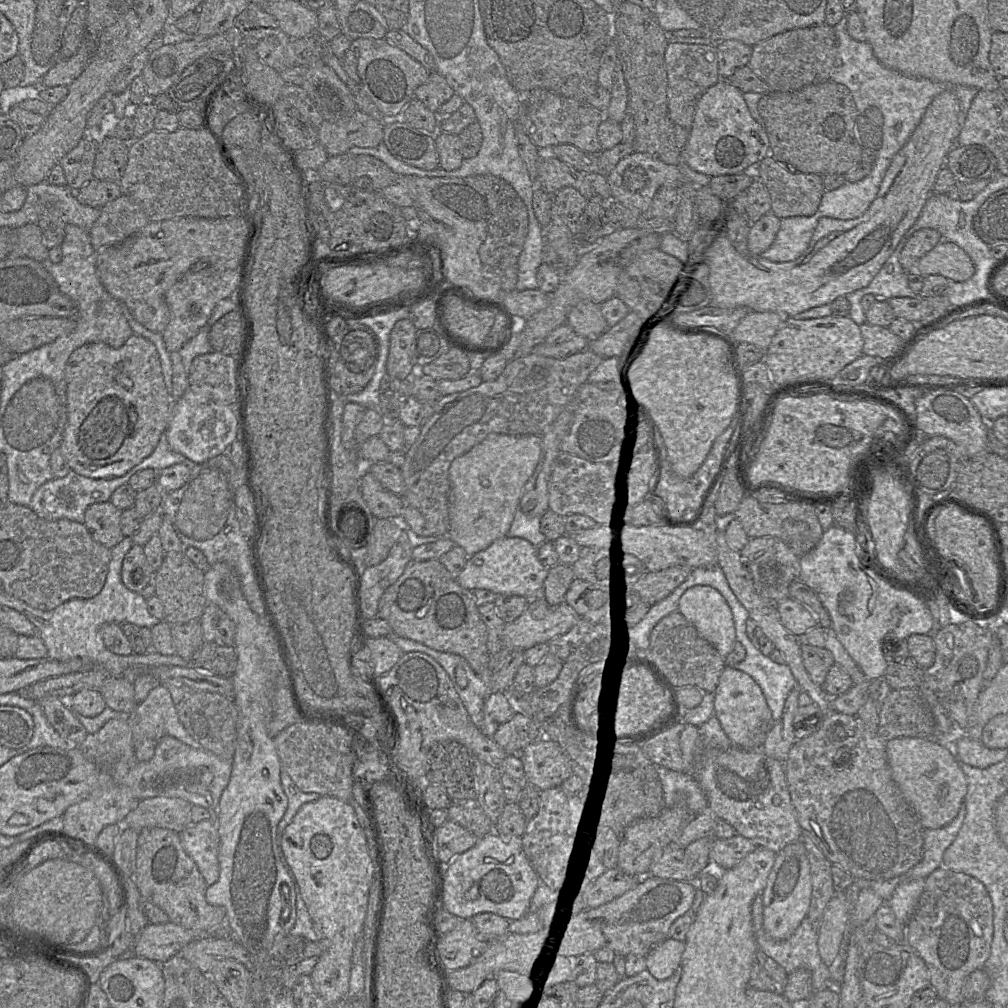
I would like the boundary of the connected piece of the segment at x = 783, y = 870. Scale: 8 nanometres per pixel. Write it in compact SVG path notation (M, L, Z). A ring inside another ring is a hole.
M802 841L786 845L776 854L776 859L761 893L763 903L763 928L773 940L789 938L806 917L810 906L812 882L810 863Z

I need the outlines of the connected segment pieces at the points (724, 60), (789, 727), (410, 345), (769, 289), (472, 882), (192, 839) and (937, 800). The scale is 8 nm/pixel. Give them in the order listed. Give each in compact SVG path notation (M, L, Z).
M737 40L723 41L716 46L718 73L721 79L728 80L737 68L748 65L752 46Z
M799 687L794 688L789 693L784 705L782 718L772 723L762 746L763 752L768 757L782 763L785 763L790 749L796 742L793 722L799 708L798 699L800 693L801 689Z
M409 319L395 323L389 337L386 361L387 375L395 380L410 380L416 373L413 364L414 339L417 329Z
M945 90L937 95L927 107L906 144L893 157L879 191L866 212L851 220L821 218L808 248L798 259L785 263L771 262L761 255L737 250L725 235L720 236L708 260L708 269L711 273L712 306L720 309L747 307L753 312L774 312L783 317L795 317L799 313L831 304L840 296L868 286L914 225L928 197L933 193L936 177L945 166L947 155L956 145L961 130L959 112L959 102L952 91Z
M492 831L479 838L472 848L456 856L446 865L442 908L460 920L471 920L472 917L480 913L494 913L507 920L517 920L528 912L537 883L538 876L523 852L520 839L507 840Z
M213 820L189 824L180 833L181 844L197 865L208 886L219 878L220 838Z
M895 738L886 743L886 755L892 778L917 813L923 829L942 828L957 816L967 793L967 782L952 746L940 745L932 739Z

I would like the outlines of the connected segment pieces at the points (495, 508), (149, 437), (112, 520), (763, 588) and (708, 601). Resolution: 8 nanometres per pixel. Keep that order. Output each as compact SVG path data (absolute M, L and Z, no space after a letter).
M491 433L465 454L455 458L449 467L448 495L449 530L447 536L460 546L466 555L486 549L494 540L507 536L515 512L519 509L525 483L533 474L541 454L539 435L506 435Z
M134 333L119 348L103 342L84 344L71 353L65 381L67 422L58 450L72 471L94 479L120 477L153 452L167 429L175 401L166 389L160 359L151 341Z
M109 501L95 503L87 507L83 524L96 542L111 549L124 537L121 513L122 510Z
M776 537L749 538L747 544L740 551L743 561L752 575L757 593L764 599L768 599L774 604L784 601L789 596L789 586L795 579L799 579L800 557L798 557L783 541Z
M706 585L689 588L679 599L678 611L722 657L732 651L737 642L734 618L718 590Z

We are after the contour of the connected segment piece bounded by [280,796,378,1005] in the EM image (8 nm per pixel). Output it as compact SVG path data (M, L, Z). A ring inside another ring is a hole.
M321 796L318 800L305 803L299 808L292 822L282 833L280 847L298 883L317 940L325 945L325 951L318 957L318 962L310 974L313 986L328 1005L335 1004L347 996L354 944L362 937L370 887L378 878L374 843L368 843L348 801Z

